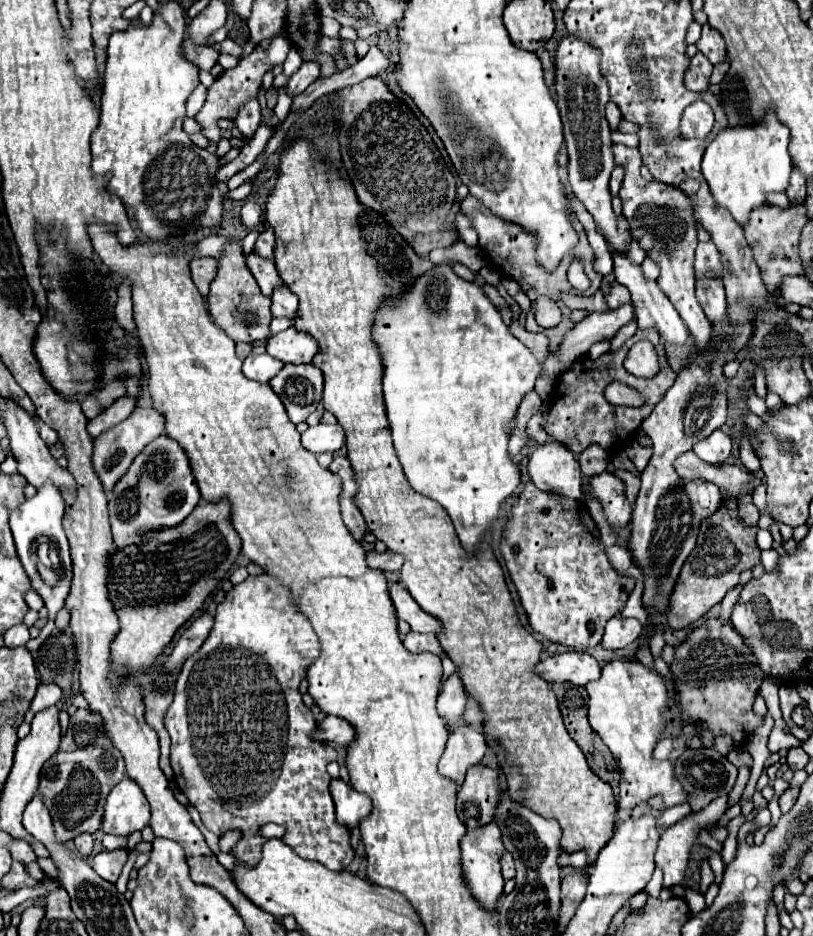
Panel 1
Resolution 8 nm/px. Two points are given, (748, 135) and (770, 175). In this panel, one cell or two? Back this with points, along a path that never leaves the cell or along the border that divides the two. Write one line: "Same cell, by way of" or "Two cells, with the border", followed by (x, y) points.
Same cell, by way of (771, 166)

